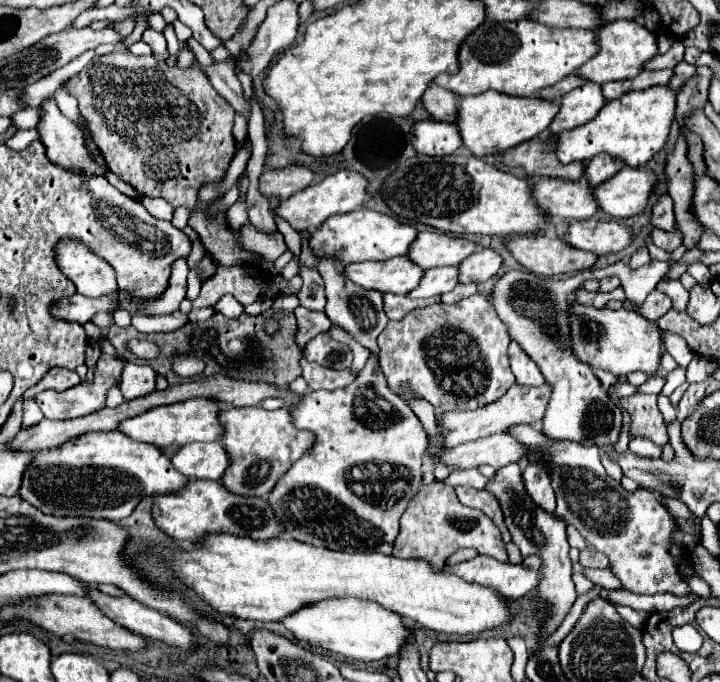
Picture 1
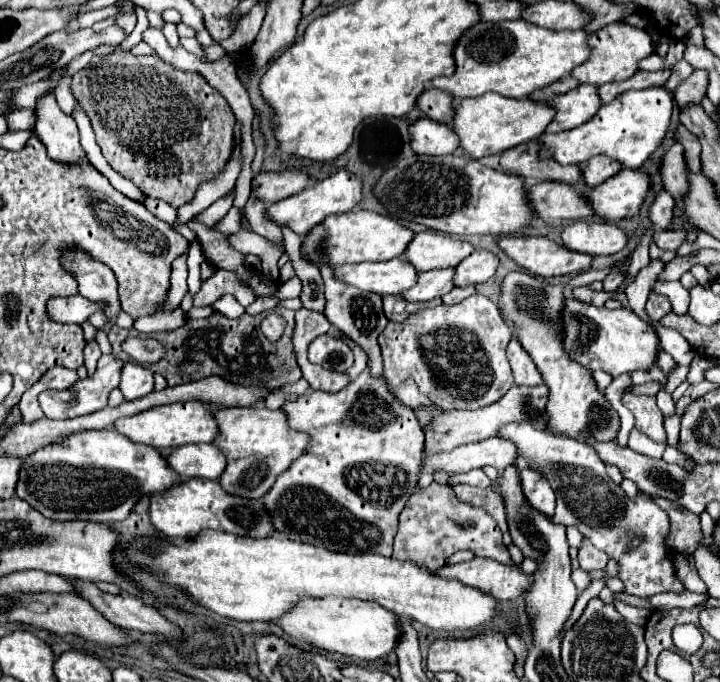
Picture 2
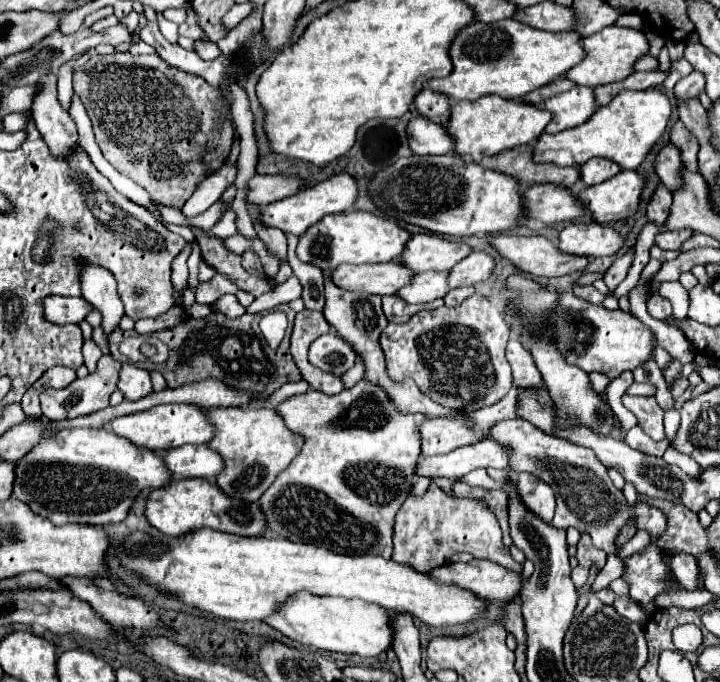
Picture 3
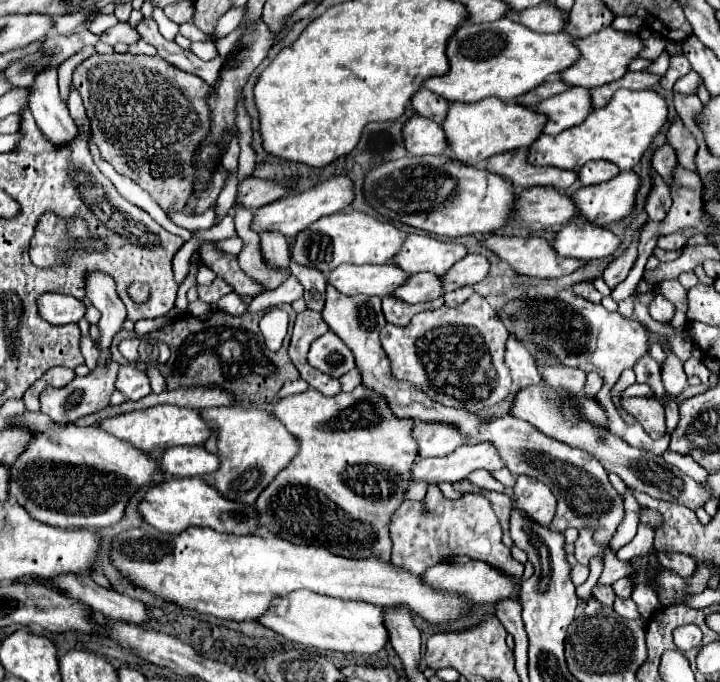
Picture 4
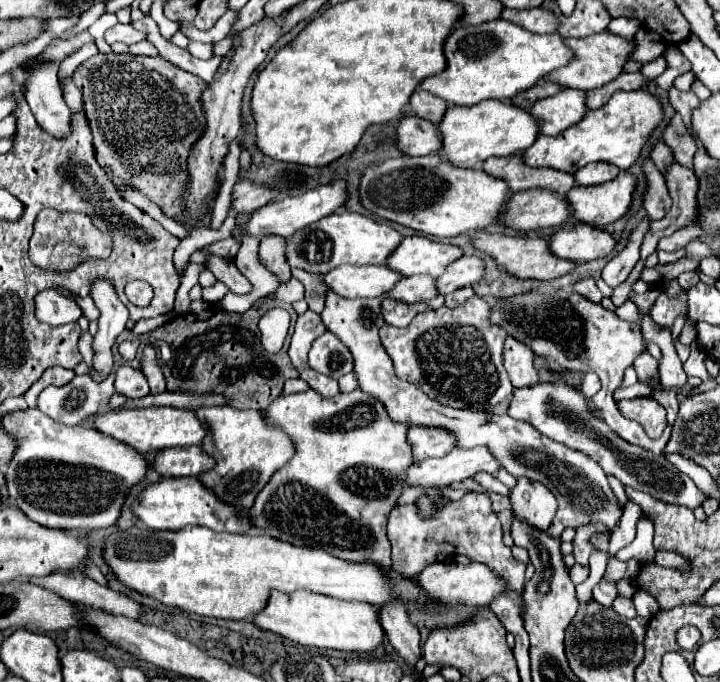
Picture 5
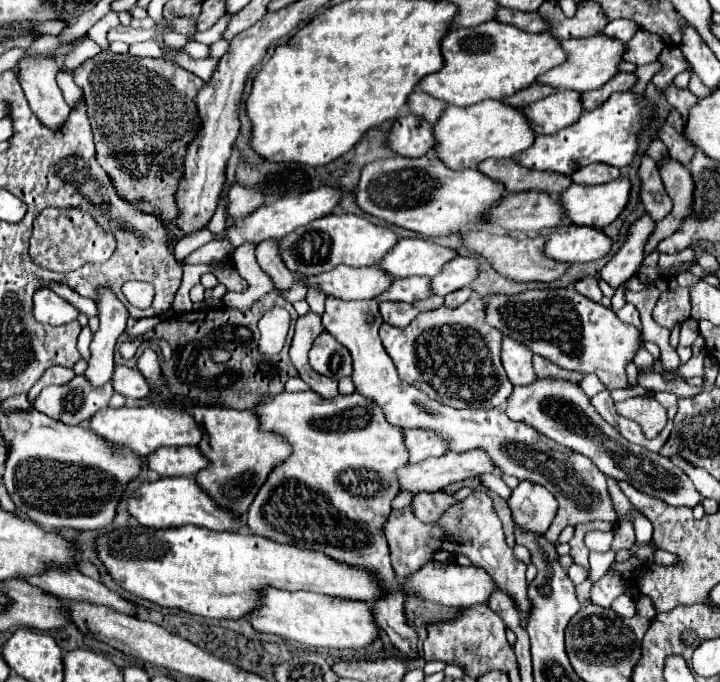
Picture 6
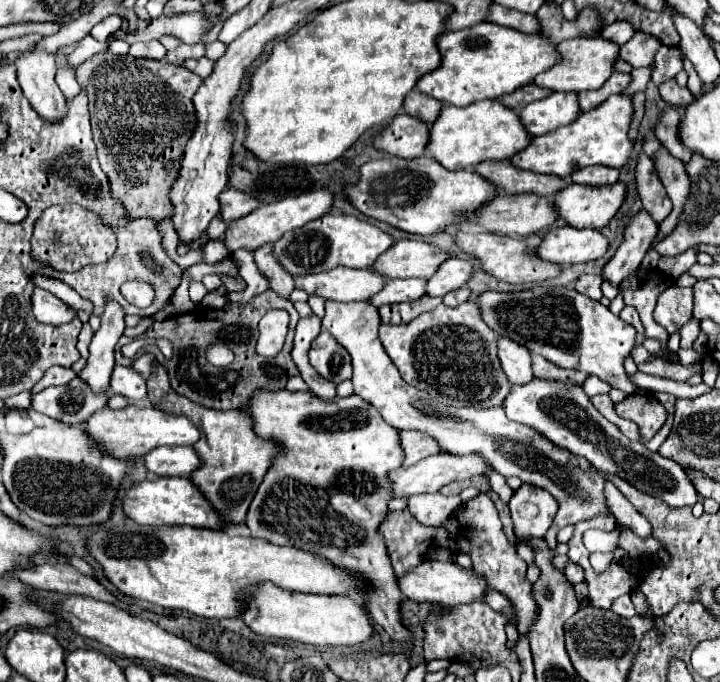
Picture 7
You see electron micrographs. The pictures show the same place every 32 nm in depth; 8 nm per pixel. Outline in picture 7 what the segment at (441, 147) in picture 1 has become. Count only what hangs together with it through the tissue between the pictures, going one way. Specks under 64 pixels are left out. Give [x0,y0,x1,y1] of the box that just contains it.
[376,114,428,158]

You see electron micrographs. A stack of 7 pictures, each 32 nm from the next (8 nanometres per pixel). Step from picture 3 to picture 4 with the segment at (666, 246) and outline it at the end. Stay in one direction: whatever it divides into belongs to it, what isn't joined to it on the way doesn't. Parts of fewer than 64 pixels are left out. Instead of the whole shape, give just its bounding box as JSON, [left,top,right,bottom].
[658,230,696,250]

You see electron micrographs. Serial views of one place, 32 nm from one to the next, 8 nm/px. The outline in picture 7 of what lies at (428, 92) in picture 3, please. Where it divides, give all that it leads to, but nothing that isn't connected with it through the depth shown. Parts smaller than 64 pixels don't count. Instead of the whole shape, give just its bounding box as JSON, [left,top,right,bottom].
[404,90,442,124]

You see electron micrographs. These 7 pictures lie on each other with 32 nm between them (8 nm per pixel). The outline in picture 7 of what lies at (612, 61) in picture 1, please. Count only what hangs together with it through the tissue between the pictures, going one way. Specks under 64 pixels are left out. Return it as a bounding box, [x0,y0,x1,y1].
[536,36,620,92]

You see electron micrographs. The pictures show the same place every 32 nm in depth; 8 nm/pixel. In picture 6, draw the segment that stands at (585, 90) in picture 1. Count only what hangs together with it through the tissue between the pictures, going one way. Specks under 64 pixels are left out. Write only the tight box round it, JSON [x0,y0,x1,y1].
[524,90,584,134]

